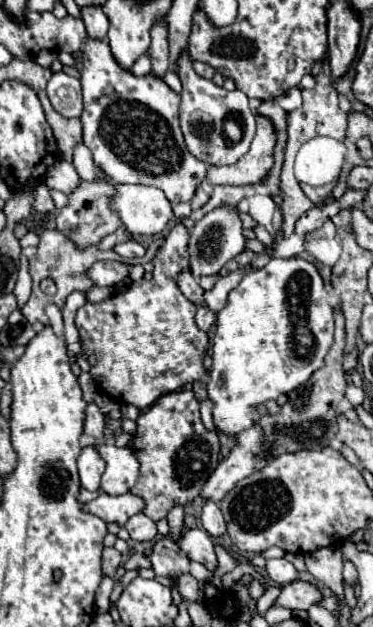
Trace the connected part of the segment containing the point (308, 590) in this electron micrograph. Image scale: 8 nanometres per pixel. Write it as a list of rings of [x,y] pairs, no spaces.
[[[297,580],[297,582],[283,586],[281,594],[275,600],[275,606],[289,608],[289,610],[295,610],[295,608],[307,610],[313,604],[317,604],[321,598],[323,598],[323,594],[317,590],[317,586],[313,586],[311,582],[305,582],[305,580]]]

